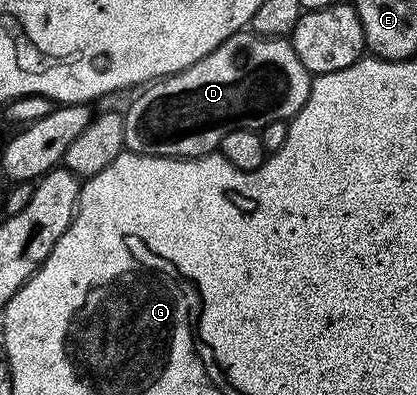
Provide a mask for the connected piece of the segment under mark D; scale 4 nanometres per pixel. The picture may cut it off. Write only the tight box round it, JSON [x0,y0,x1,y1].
[123,32,312,158]

